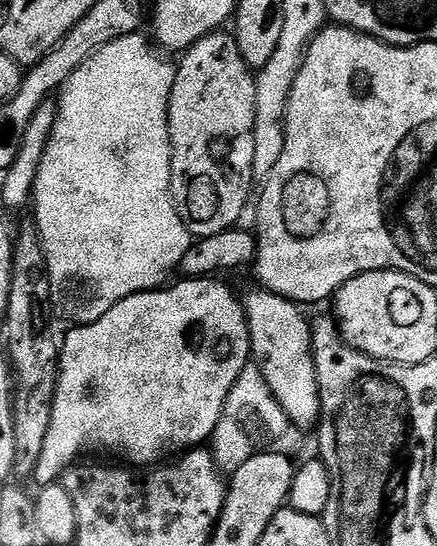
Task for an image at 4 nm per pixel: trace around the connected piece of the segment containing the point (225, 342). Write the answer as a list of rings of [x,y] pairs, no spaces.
[[[184,277],[181,280],[181,283],[174,284],[175,282],[173,282],[171,285],[159,288],[159,290],[134,293],[115,303],[98,321],[84,323],[79,325],[80,327],[74,328],[65,337],[64,343],[62,339],[59,344],[60,357],[56,377],[56,396],[52,402],[52,416],[50,417],[50,433],[46,433],[46,446],[42,449],[42,457],[38,457],[38,465],[34,472],[37,488],[57,482],[64,472],[81,458],[79,455],[87,447],[97,447],[100,451],[113,451],[114,454],[124,458],[121,460],[132,465],[156,465],[177,453],[199,448],[211,440],[214,429],[222,417],[222,409],[226,405],[226,397],[230,393],[230,389],[250,363],[252,342],[248,332],[248,320],[244,317],[243,302],[238,298],[238,295],[236,299],[235,293],[226,284],[219,283],[221,281],[219,278],[189,279]]]

